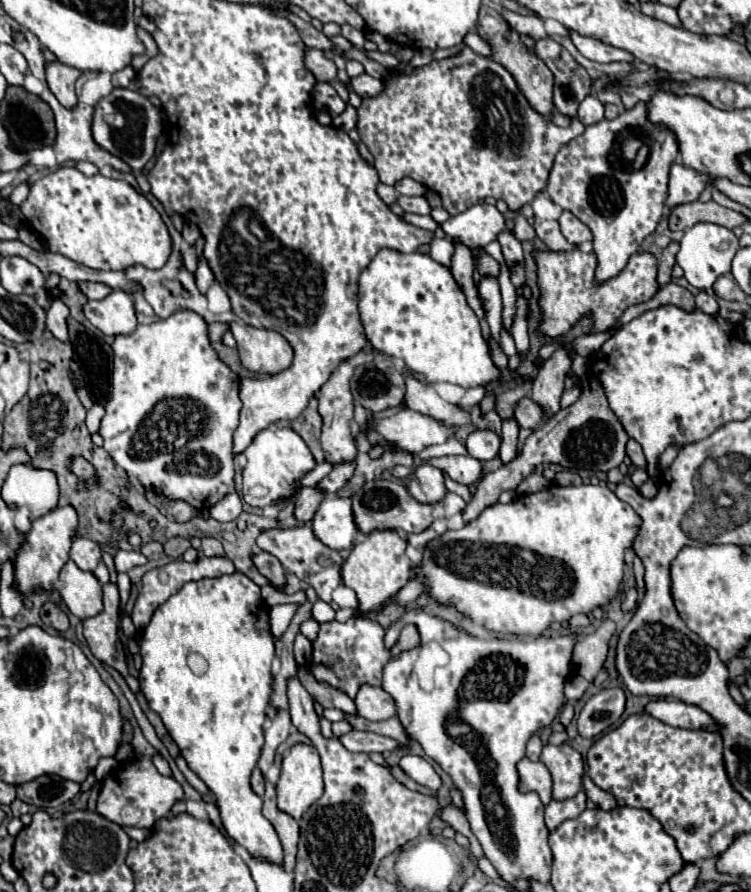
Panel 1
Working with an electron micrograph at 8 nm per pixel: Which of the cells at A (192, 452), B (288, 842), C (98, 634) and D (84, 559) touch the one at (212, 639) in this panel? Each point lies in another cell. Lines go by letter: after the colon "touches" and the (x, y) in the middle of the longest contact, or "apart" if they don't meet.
A: apart
B: touches (274, 829)
C: touches (139, 685)
D: apart

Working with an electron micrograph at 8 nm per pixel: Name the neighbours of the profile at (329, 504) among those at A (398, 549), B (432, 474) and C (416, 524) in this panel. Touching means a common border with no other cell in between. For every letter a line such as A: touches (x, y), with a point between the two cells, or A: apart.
A: touches (354, 544)
B: apart
C: touches (353, 517)

